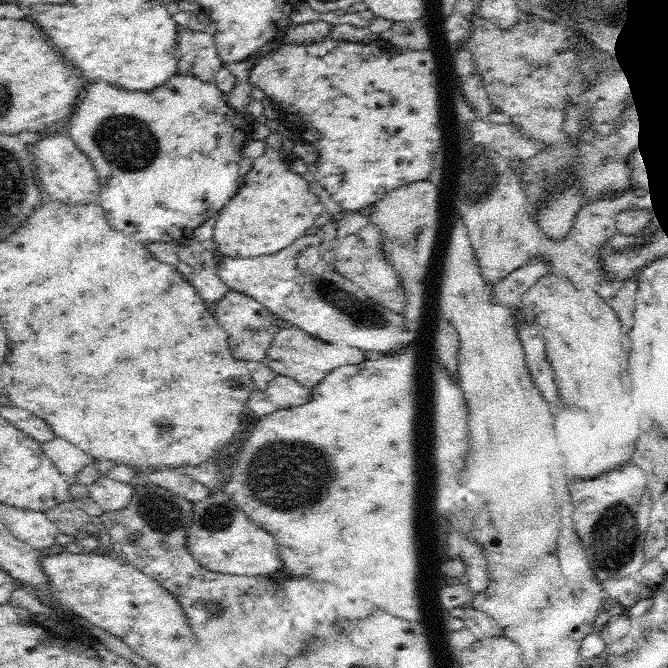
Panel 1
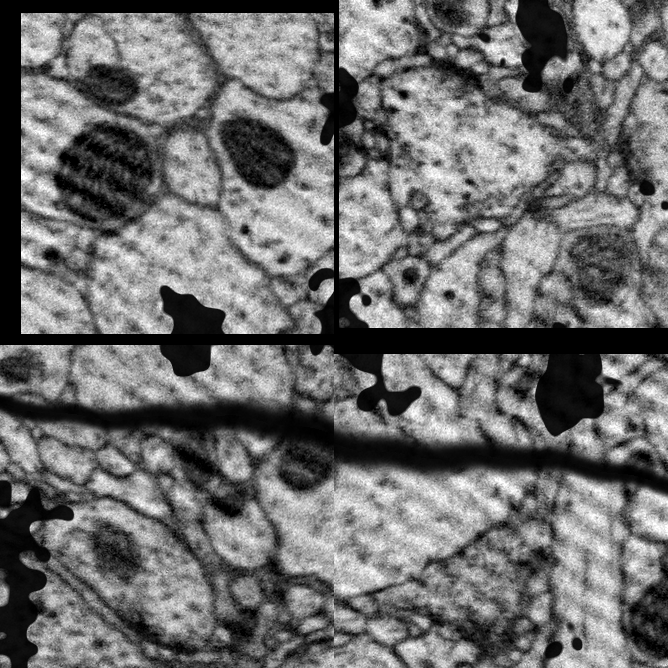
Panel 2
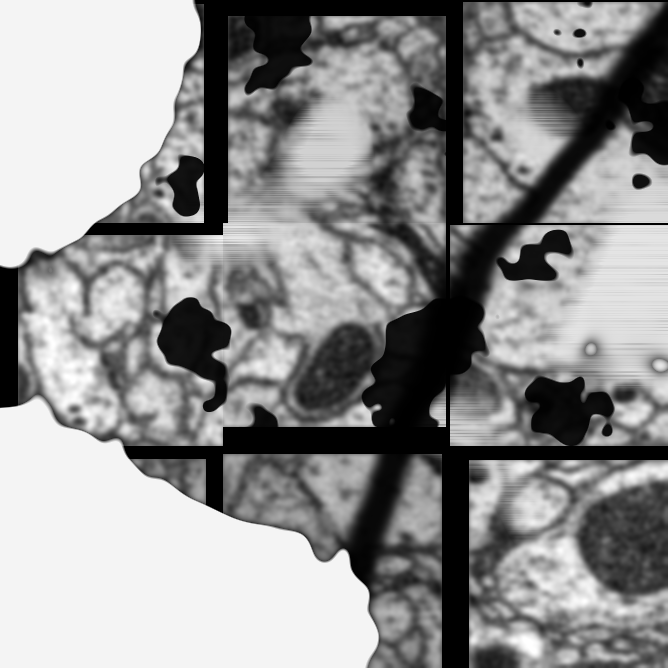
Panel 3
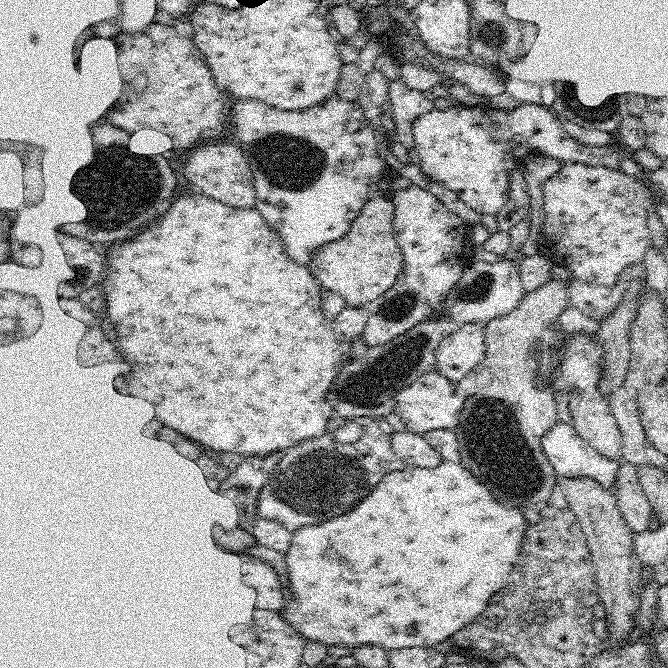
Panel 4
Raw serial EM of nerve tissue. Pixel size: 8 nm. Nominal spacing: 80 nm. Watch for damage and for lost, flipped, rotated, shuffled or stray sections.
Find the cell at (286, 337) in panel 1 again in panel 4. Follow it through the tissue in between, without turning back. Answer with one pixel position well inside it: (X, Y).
(430, 404)

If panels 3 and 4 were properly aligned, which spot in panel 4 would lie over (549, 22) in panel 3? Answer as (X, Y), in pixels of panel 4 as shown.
(305, 82)

